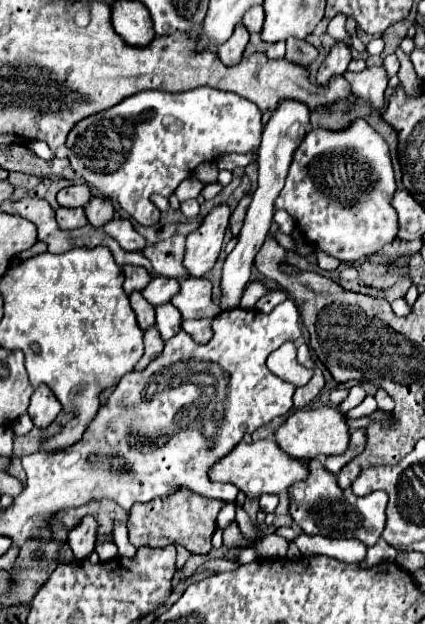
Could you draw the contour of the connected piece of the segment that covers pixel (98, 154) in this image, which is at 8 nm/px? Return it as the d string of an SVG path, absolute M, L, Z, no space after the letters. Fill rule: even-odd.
M198 87L186 93L166 93L166 91L142 91L118 105L90 115L68 133L66 147L72 169L100 193L116 199L120 207L130 213L140 225L148 227L158 223L160 211L150 201L152 193L170 197L176 187L194 173L194 169L204 161L216 161L226 153L250 153L260 147L262 137L262 111L248 99L234 93L218 91L212 87Z

